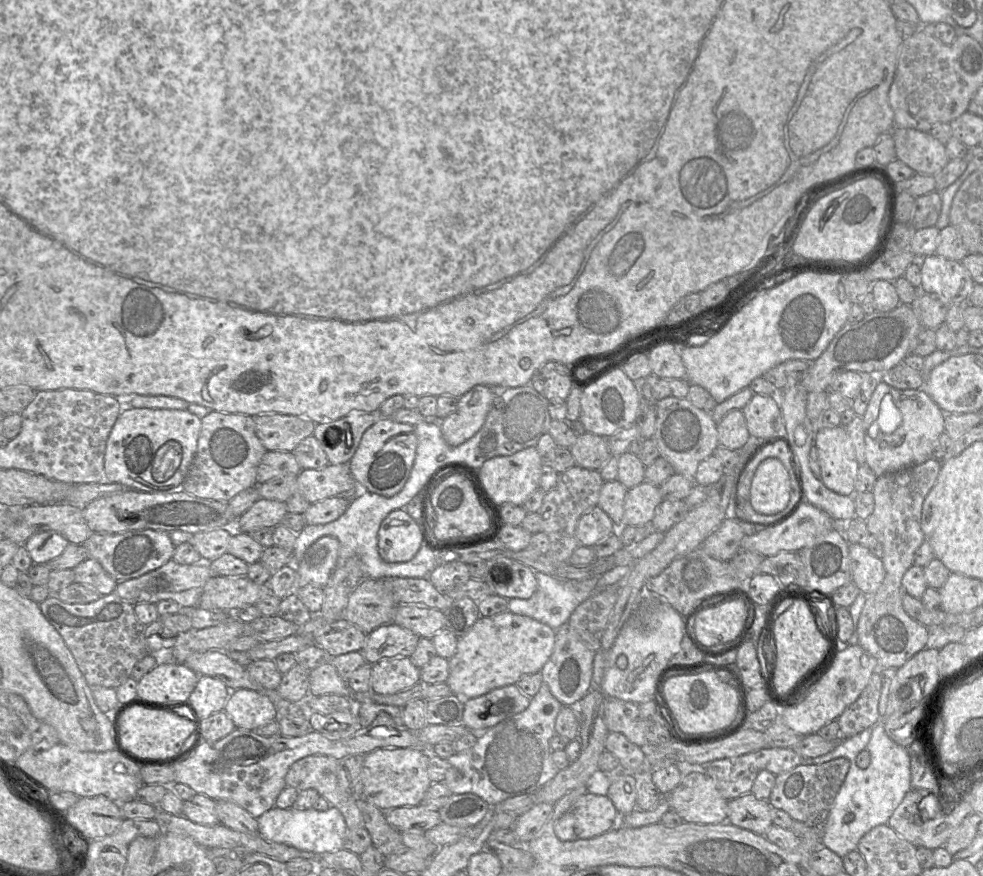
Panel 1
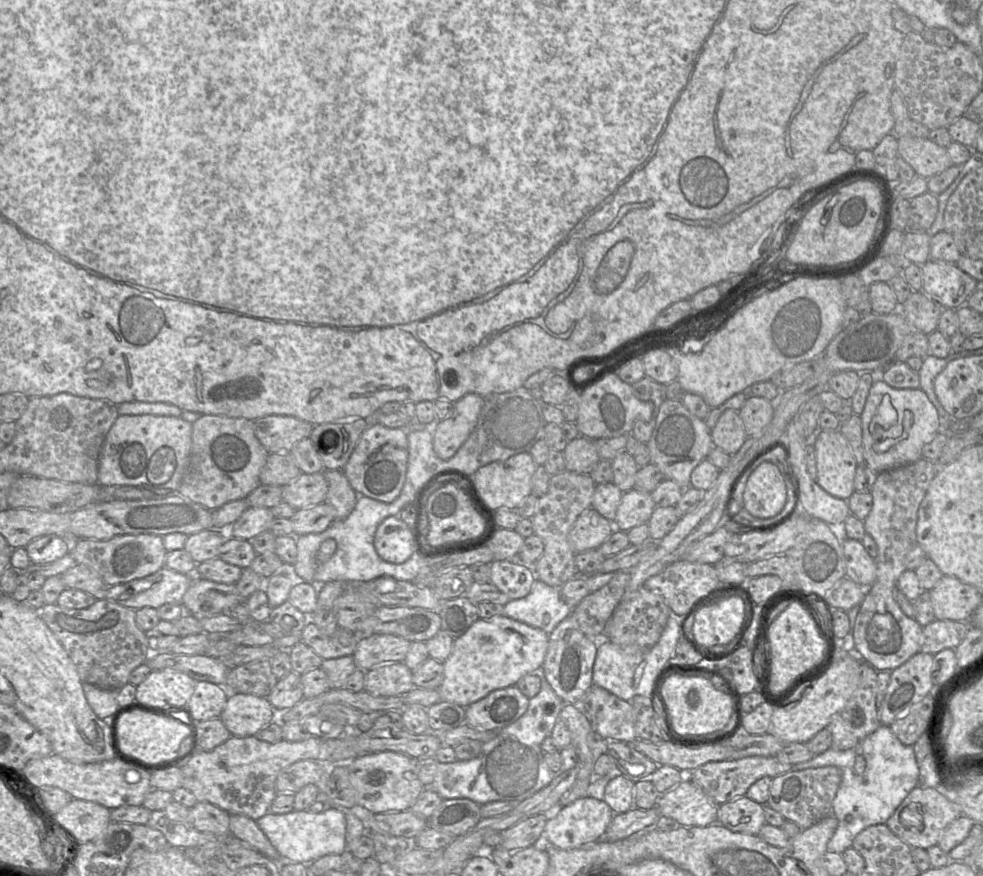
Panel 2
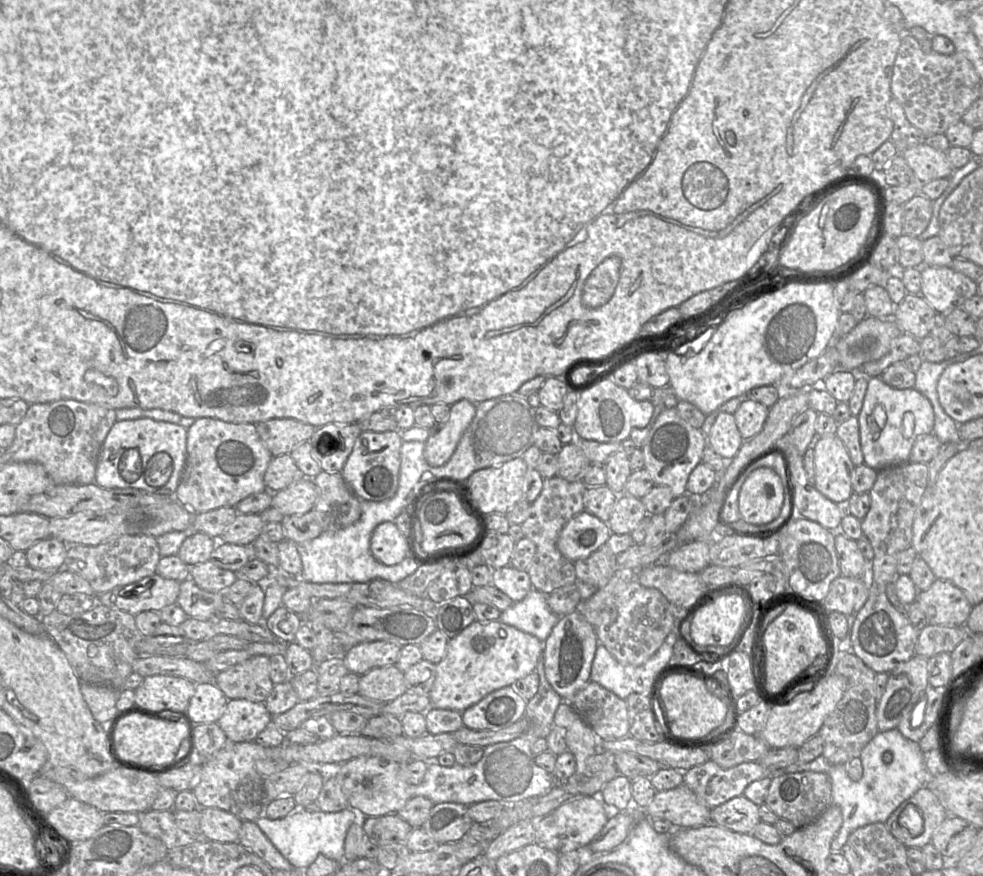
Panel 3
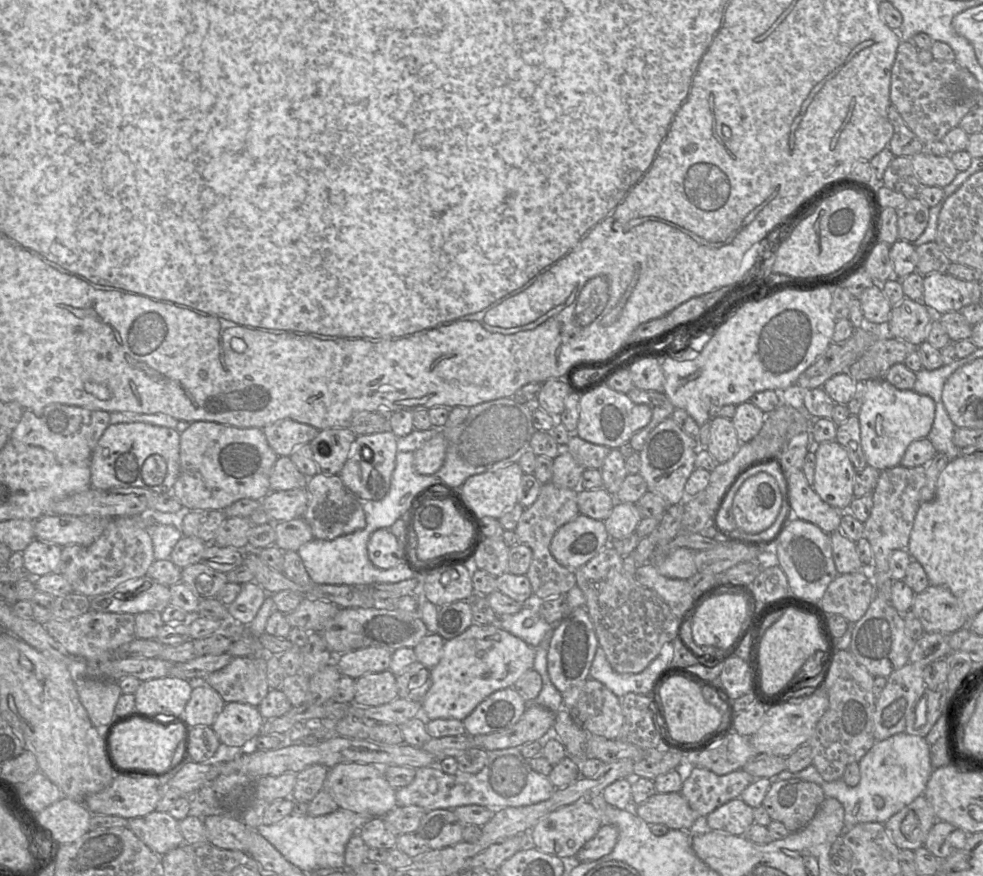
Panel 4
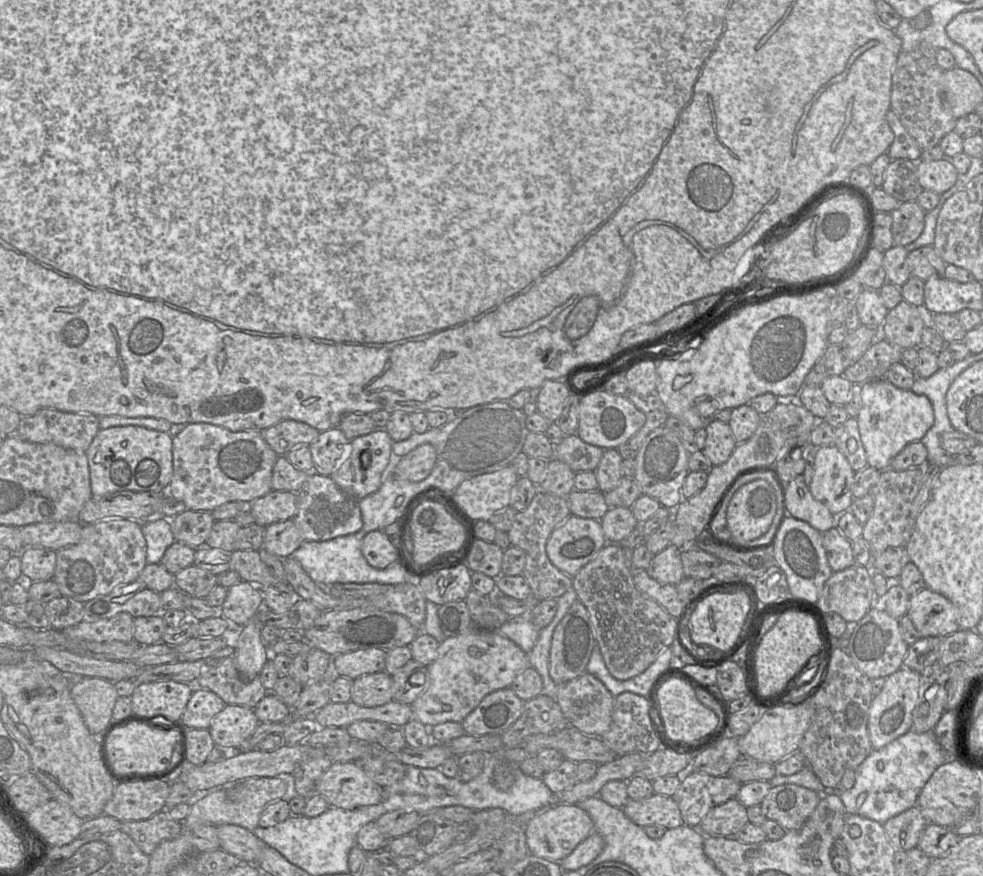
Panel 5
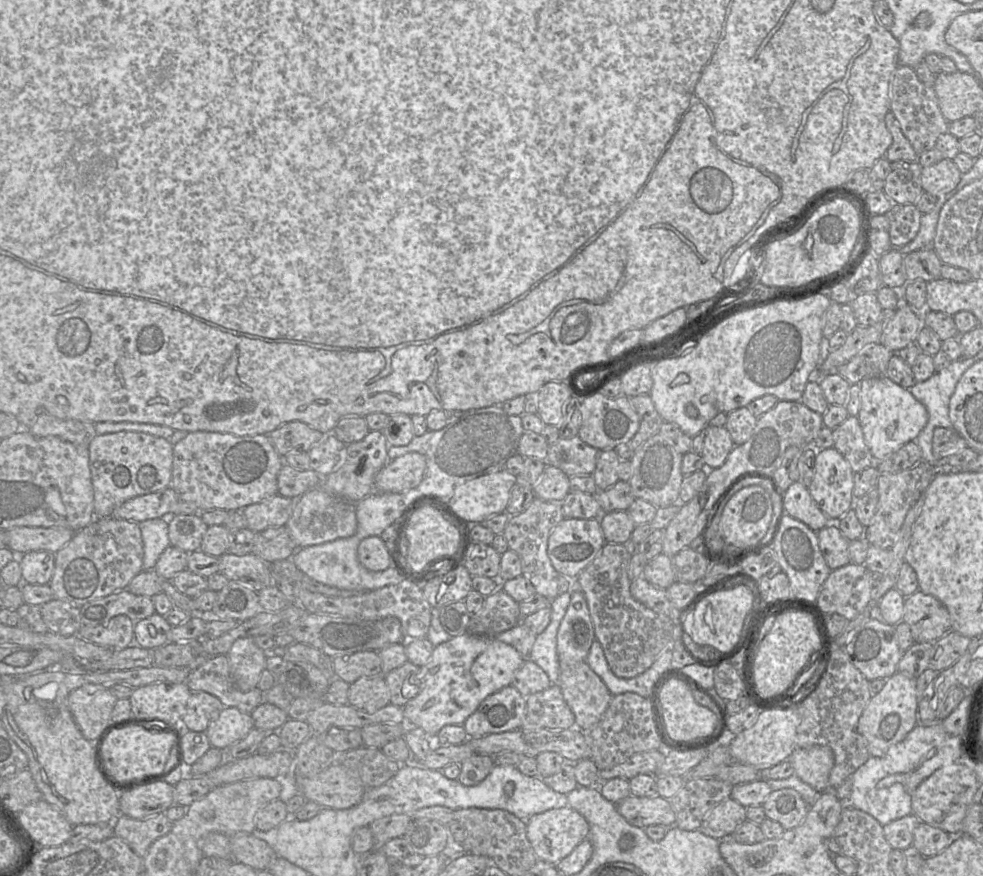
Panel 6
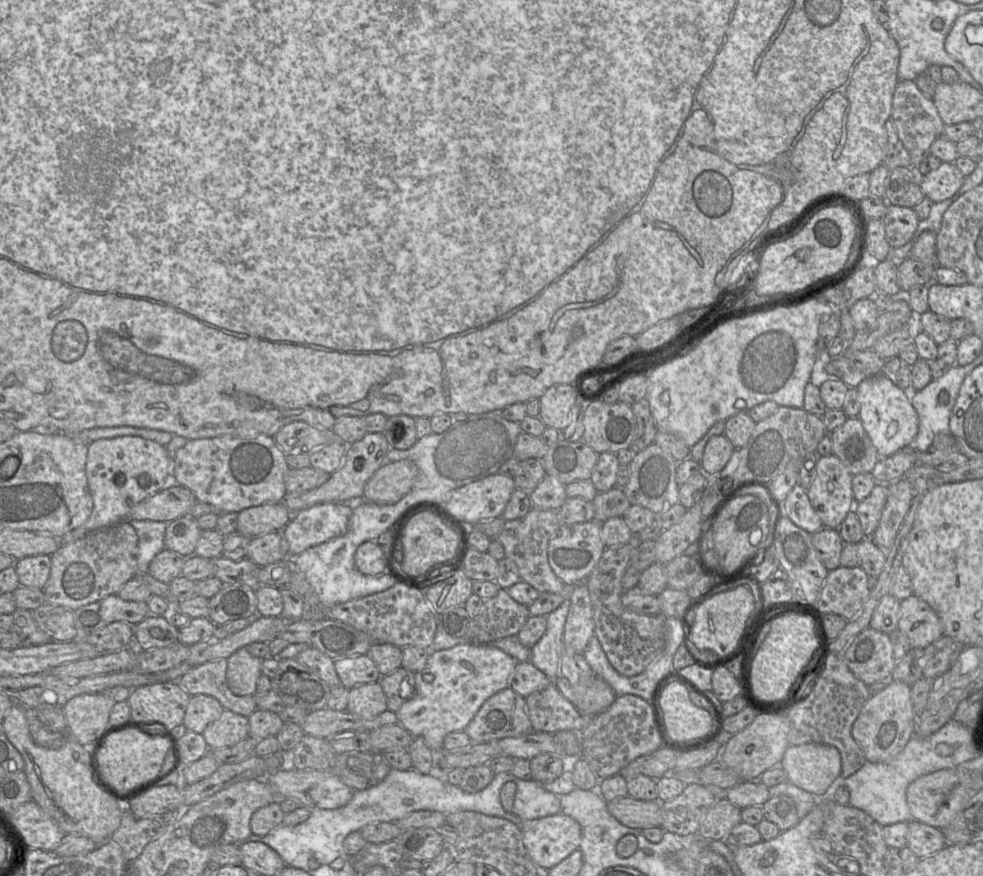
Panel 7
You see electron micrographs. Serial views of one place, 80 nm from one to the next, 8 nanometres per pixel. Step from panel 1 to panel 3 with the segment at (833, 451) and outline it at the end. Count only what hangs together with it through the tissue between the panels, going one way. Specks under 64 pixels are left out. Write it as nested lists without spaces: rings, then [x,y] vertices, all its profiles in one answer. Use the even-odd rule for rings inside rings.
[[[837,435],[818,436],[810,446],[814,449],[814,487],[829,500],[845,505],[853,494],[852,473],[855,465],[848,450]]]

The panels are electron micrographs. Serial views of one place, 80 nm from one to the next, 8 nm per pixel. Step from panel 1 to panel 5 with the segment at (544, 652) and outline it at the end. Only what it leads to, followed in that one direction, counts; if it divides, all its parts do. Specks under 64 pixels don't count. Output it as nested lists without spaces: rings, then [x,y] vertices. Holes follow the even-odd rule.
[[[470,627],[458,636],[446,637],[438,647],[437,659],[428,665],[430,683],[427,689],[411,704],[413,717],[426,725],[428,729],[444,722],[461,723],[486,695],[510,687],[516,676],[529,666],[529,654],[498,631]]]

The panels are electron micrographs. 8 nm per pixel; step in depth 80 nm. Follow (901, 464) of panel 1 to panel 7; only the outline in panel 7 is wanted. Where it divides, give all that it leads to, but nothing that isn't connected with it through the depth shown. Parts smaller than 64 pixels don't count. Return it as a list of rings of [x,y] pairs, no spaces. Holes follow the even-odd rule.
[[[883,374],[863,380],[856,390],[860,403],[858,418],[879,457],[888,457],[902,449],[909,449],[919,429],[919,418],[911,403],[910,390],[899,388]]]

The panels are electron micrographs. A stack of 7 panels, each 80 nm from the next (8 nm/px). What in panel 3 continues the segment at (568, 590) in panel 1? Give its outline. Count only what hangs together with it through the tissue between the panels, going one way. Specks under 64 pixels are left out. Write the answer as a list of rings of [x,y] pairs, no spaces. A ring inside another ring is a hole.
[[[532,589],[526,597],[501,613],[499,621],[545,642],[560,617],[547,604],[547,595]]]

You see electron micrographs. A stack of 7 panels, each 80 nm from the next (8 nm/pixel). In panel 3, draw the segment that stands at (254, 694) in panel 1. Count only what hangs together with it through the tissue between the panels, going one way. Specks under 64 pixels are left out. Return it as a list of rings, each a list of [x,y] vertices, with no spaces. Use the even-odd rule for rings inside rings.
[[[232,699],[227,701],[217,724],[224,731],[228,743],[253,742],[271,724],[272,718],[264,702]]]

